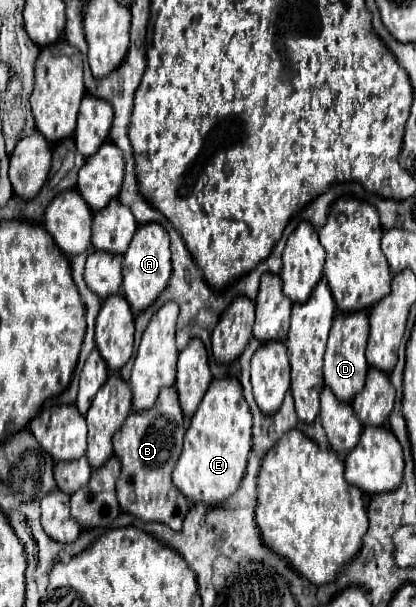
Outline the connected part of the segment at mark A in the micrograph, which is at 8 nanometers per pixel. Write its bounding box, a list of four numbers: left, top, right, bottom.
[122,224,172,314]

